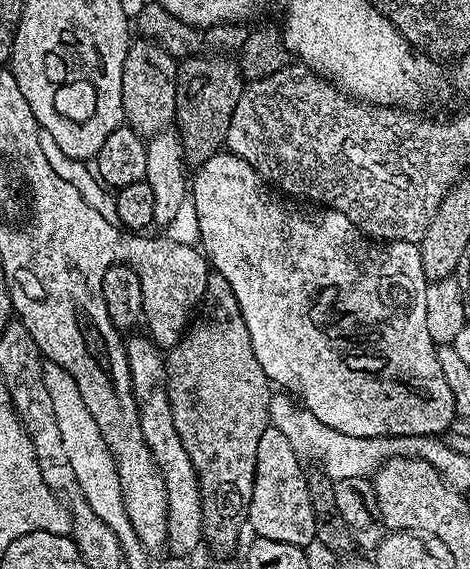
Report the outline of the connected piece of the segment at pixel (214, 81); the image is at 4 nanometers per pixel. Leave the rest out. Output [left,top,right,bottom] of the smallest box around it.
[175,54,246,165]

